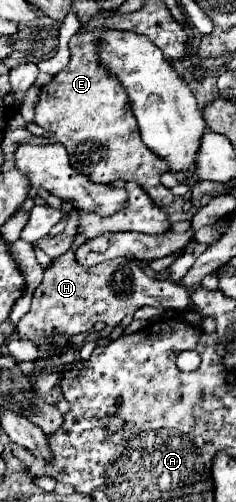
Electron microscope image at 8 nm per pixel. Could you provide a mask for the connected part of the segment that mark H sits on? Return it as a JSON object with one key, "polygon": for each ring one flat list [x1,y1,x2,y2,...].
{"polygon":[[73,249,67,250,59,258,53,260,51,266,45,269,43,282,33,294,31,310,19,320,17,332,25,340,33,340,37,344,37,338,41,334,49,336,51,330,57,330,59,334,73,336,79,332,89,332,95,322,103,322,111,328,119,326,119,322,133,314,141,306,153,306,153,308,167,308,167,310,189,310,193,308,191,296,185,288,173,284,173,282,159,282,149,278,137,262,129,258,115,258,91,268,79,266,75,262]]}

